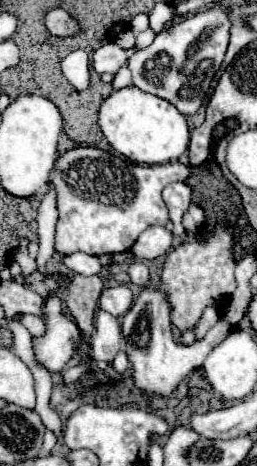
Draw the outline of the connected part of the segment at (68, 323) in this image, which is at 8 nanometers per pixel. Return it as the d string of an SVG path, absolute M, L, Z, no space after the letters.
M49 296L43 308L45 334L35 342L37 360L51 372L61 372L81 344L79 326L61 310L59 296Z

